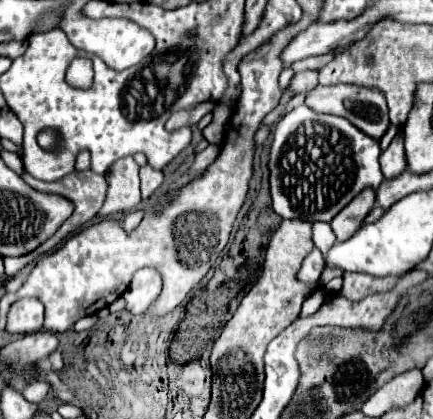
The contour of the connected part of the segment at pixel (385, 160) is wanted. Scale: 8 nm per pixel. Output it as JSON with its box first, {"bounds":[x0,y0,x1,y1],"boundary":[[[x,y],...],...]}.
{"bounds":[380,133,406,179],"boundary":[[[398,133],[392,143],[388,145],[388,149],[380,155],[380,165],[382,165],[382,173],[384,179],[394,179],[400,173],[406,171],[406,155],[404,155],[404,137],[402,133]]]}

